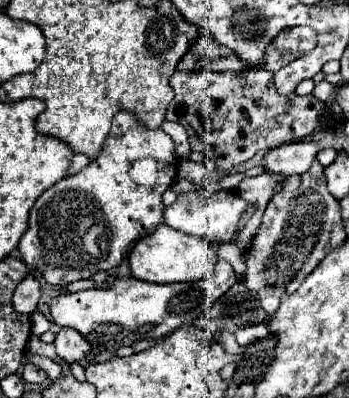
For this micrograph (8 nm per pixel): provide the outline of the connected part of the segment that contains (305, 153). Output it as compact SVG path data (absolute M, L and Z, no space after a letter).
M314 140L288 142L266 154L264 168L272 174L304 174L316 160L318 150L320 146Z

